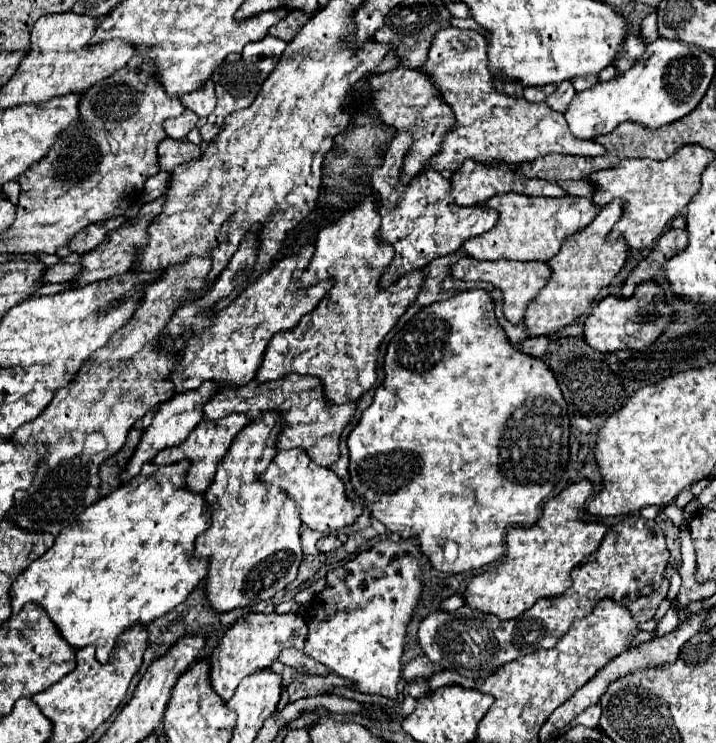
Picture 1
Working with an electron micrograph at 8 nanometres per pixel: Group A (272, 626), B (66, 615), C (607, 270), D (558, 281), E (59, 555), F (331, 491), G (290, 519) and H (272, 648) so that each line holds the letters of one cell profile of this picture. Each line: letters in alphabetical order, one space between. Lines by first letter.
A H
B E
C D
F
G

